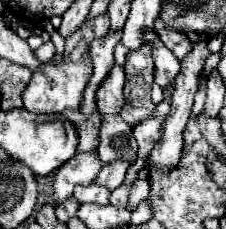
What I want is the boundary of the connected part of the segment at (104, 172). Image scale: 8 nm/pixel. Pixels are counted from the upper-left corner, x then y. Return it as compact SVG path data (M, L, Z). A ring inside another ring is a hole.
M113 161L113 165L109 165L109 167L105 165L105 167L99 171L99 177L95 179L95 183L101 185L101 187L107 187L109 191L117 189L117 185L123 183L129 165L131 165L129 161Z

